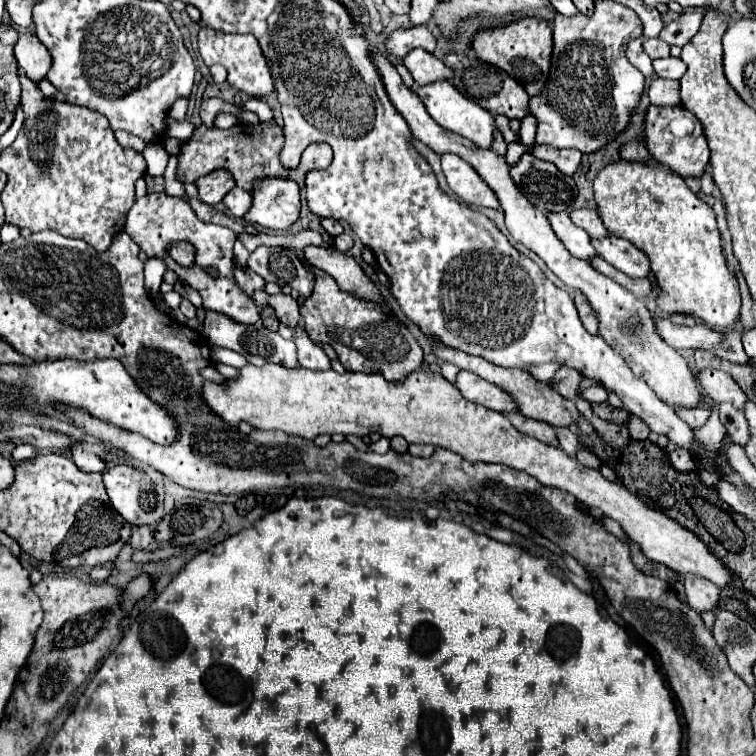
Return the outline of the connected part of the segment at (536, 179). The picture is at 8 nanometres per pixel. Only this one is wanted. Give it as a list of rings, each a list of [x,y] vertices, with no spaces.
[[[530,153],[510,167],[510,177],[526,195],[526,199],[542,211],[568,211],[576,199],[576,185],[556,165],[542,161]]]

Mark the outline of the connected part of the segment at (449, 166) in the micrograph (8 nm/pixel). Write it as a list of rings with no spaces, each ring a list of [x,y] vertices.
[[[442,155],[442,171],[450,189],[468,205],[498,207],[494,191],[480,179],[480,175],[458,155]]]

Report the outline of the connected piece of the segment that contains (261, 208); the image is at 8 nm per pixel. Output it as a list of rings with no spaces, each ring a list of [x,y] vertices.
[[[268,177],[268,181],[256,181],[256,189],[252,189],[252,207],[244,219],[256,227],[284,231],[298,219],[298,215],[298,185],[292,179]]]

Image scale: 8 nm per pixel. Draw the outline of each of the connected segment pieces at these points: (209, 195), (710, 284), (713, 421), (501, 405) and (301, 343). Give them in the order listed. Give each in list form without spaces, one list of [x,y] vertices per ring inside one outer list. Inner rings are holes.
[[[216,169],[212,173],[208,173],[206,177],[200,177],[196,181],[200,199],[208,205],[216,205],[224,199],[224,195],[234,187],[234,177],[232,173],[228,173],[226,169]]]
[[[616,161],[606,165],[594,179],[594,201],[598,213],[604,221],[604,227],[622,239],[628,239],[638,249],[642,249],[648,259],[652,273],[658,281],[660,293],[656,303],[666,313],[692,313],[706,321],[708,327],[714,329],[730,329],[738,321],[740,311],[740,291],[738,281],[732,271],[726,267],[720,233],[716,227],[714,211],[688,189],[684,179],[672,173],[668,167],[658,163],[644,163],[644,161]]]
[[[714,409],[714,413],[710,415],[710,419],[706,421],[706,425],[698,431],[694,431],[696,439],[702,441],[702,445],[708,449],[708,451],[718,451],[718,445],[722,441],[722,435],[724,435],[724,425],[720,423],[718,419],[718,413]]]
[[[460,371],[456,379],[456,387],[468,401],[478,403],[486,409],[492,409],[498,413],[518,411],[516,399],[512,399],[508,391],[498,389],[496,385],[492,385],[490,381],[484,381],[480,375],[474,375],[472,371]]]
[[[302,327],[294,329],[294,341],[298,347],[298,359],[300,359],[300,367],[312,369],[312,371],[324,371],[330,369],[330,359],[328,355],[322,351],[322,347],[318,343],[314,343],[306,331]]]

